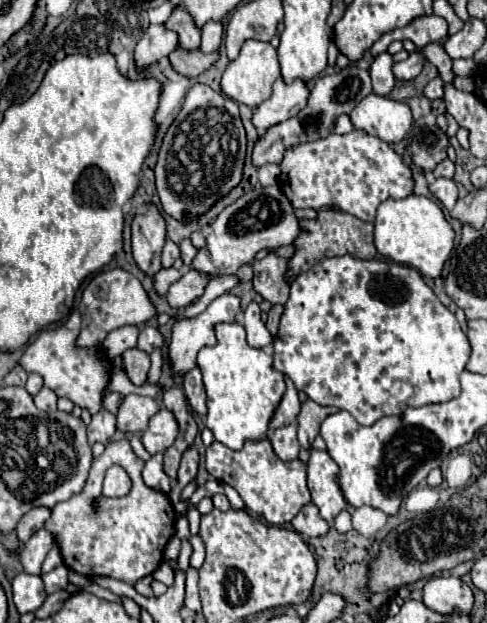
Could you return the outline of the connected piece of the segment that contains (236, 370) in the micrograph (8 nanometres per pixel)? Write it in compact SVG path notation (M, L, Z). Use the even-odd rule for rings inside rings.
M219 323L215 327L217 333L217 345L215 347L203 347L197 355L197 365L203 373L203 383L207 389L207 421L205 427L211 429L215 439L223 445L227 445L233 451L239 451L247 439L251 441L263 441L267 439L269 421L285 393L285 377L277 371L273 371L271 361L273 357L267 355L263 349L253 349L245 341L245 329L239 323Z

